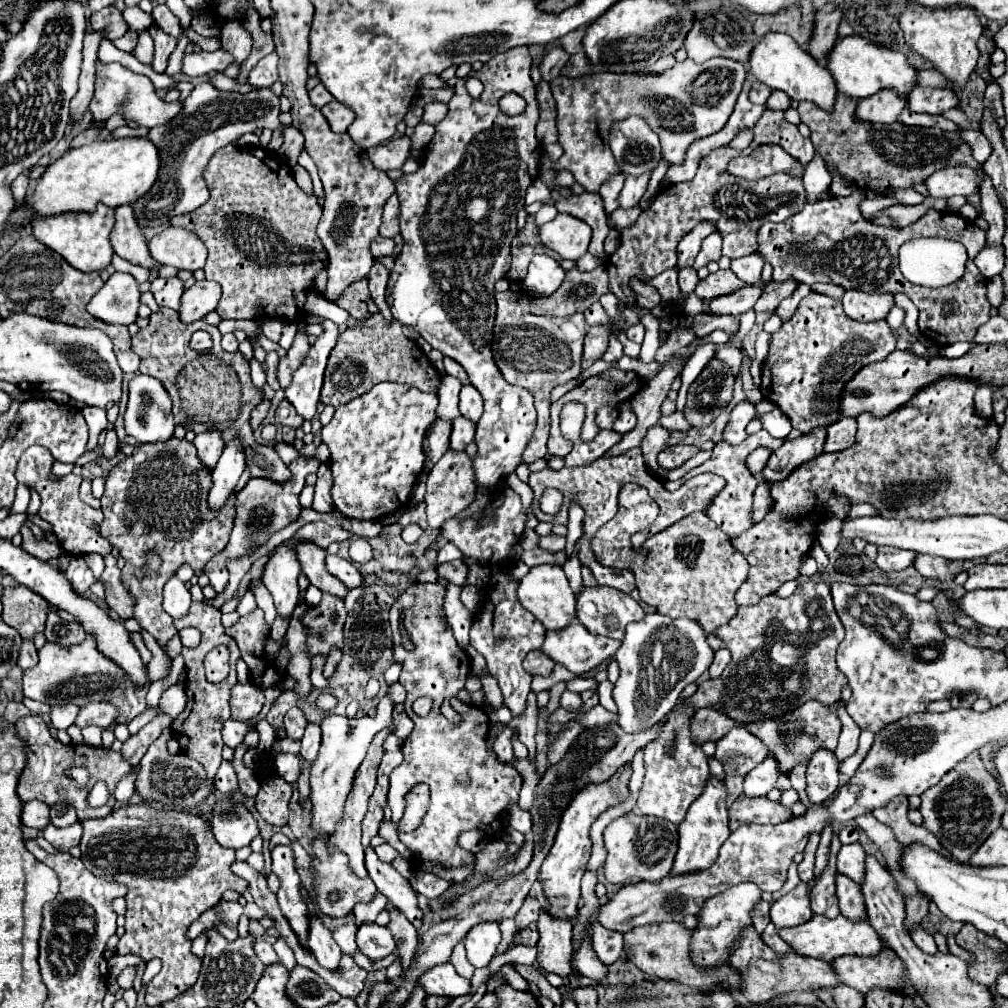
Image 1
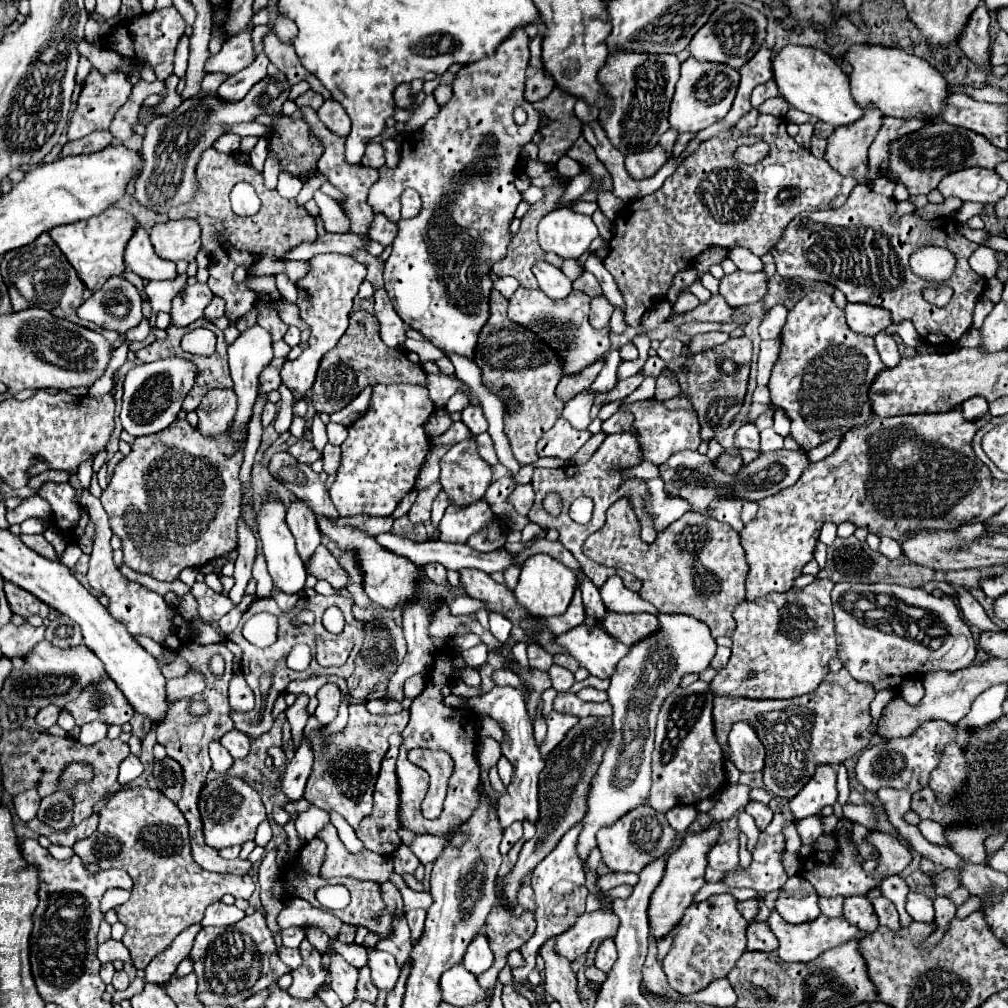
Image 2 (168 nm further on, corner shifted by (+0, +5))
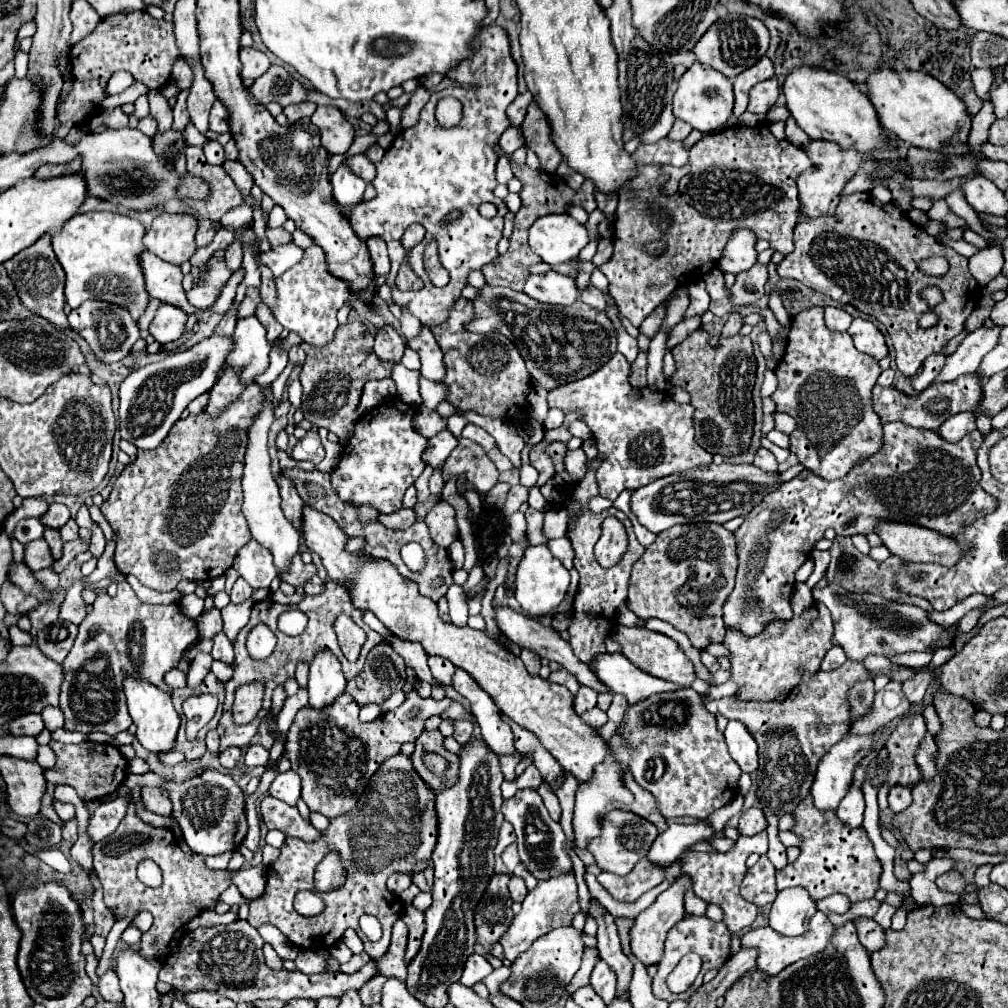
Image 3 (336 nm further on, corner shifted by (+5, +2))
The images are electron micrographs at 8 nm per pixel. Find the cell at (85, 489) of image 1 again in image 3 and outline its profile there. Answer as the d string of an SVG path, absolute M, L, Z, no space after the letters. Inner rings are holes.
M126 581L118 583L116 597L110 597L108 593L100 593L94 601L92 613L84 617L84 621L78 627L78 637L74 641L72 651L64 659L64 681L60 685L60 709L64 711L64 729L68 731L80 731L80 733L92 733L102 731L108 735L116 735L120 731L126 731L132 725L132 719L126 709L126 697L124 697L124 685L122 681L130 675L134 667L134 677L144 679L156 687L160 687L166 693L172 693L172 687L166 685L164 675L178 667L184 651L198 641L198 621L184 615L180 605L150 605L142 603L132 587Z

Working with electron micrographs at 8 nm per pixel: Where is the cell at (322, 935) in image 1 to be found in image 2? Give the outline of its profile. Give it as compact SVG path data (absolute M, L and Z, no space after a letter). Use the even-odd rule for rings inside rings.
M333 952L329 962L331 988L339 994L343 1004L351 1004L355 1000L355 984L357 984L357 968L351 966L341 954Z

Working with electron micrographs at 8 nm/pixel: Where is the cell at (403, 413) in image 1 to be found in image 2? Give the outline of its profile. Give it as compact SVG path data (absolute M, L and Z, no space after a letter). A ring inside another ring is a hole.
M373 386L367 412L347 426L349 436L341 444L341 466L329 488L341 516L391 516L399 500L413 490L429 452L429 438L423 426L433 412L435 404L425 386Z

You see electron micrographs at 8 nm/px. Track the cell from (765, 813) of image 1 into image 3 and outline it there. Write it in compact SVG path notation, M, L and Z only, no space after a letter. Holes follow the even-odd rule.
M752 807L742 813L738 831L740 831L740 835L756 835L756 833L764 831L766 827L768 827L768 821L766 821L764 813L758 807Z

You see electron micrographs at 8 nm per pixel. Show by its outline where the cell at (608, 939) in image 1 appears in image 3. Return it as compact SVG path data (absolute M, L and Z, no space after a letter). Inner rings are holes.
M600 961L594 967L592 977L590 977L590 985L602 997L602 1001L606 1005L610 1005L614 1001L614 997L616 997L616 977L612 975L612 971L608 971L604 961Z

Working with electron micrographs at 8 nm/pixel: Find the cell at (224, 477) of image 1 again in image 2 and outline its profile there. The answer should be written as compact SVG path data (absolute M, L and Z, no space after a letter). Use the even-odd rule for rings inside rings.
M253 326L249 330L245 330L231 346L229 346L229 368L231 368L231 378L235 382L235 394L237 394L237 412L231 424L231 432L237 436L235 444L241 450L245 446L245 432L247 432L247 424L251 420L251 410L257 398L257 388L259 388L259 374L261 370L271 362L273 358L273 350L271 350L271 336L269 332L265 332L261 326Z

